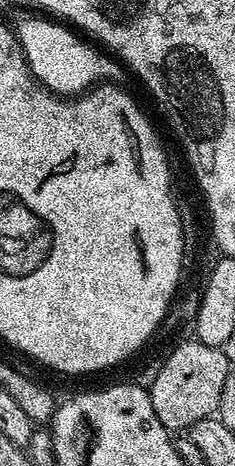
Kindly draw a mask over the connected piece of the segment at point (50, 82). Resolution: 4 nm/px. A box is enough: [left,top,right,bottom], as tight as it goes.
[16,20,126,96]

